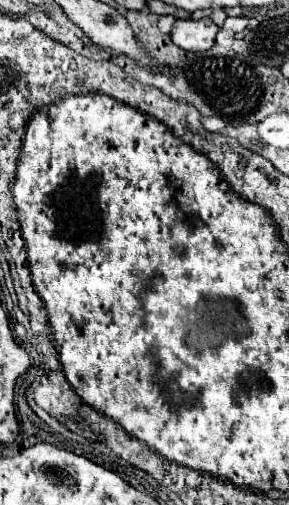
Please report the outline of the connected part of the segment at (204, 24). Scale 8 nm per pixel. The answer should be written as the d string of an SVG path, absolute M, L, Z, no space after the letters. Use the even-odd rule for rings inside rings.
M203 17L199 21L195 21L195 19L177 19L173 23L171 39L181 49L199 53L199 51L207 51L207 49L213 47L217 31L219 31L219 27L209 17Z

